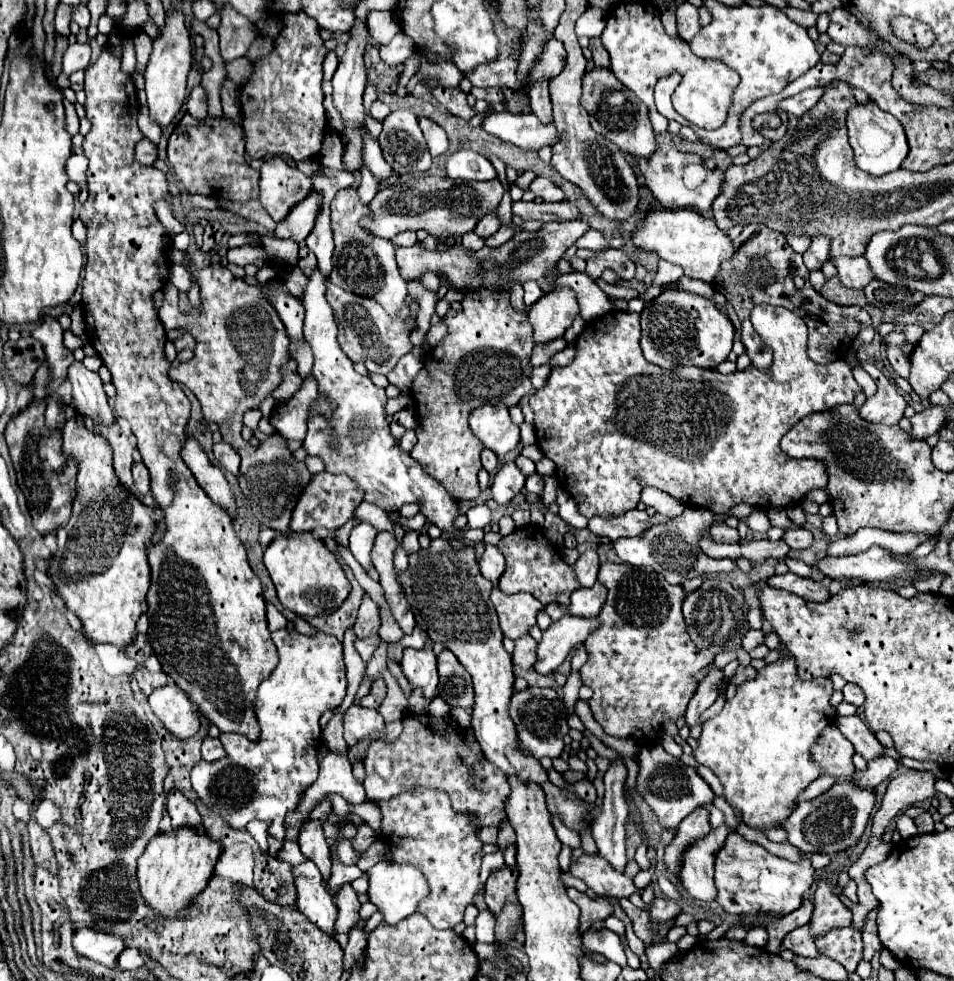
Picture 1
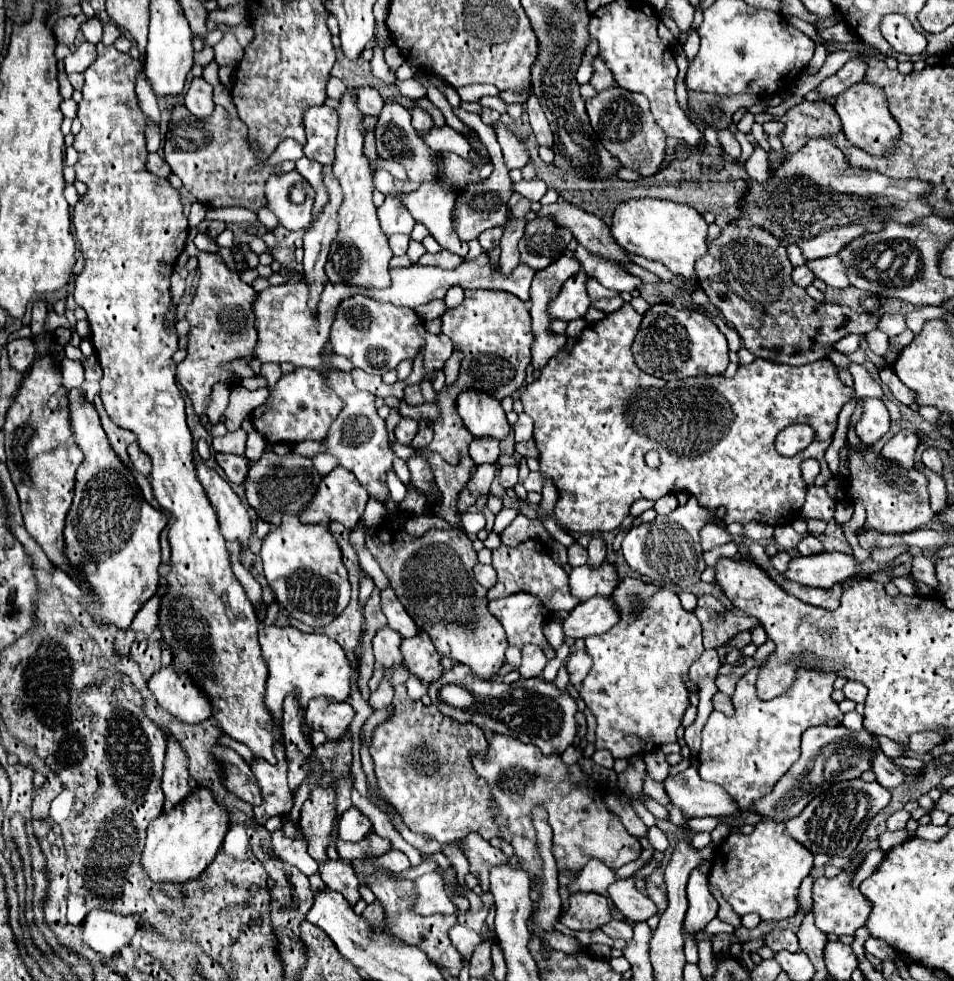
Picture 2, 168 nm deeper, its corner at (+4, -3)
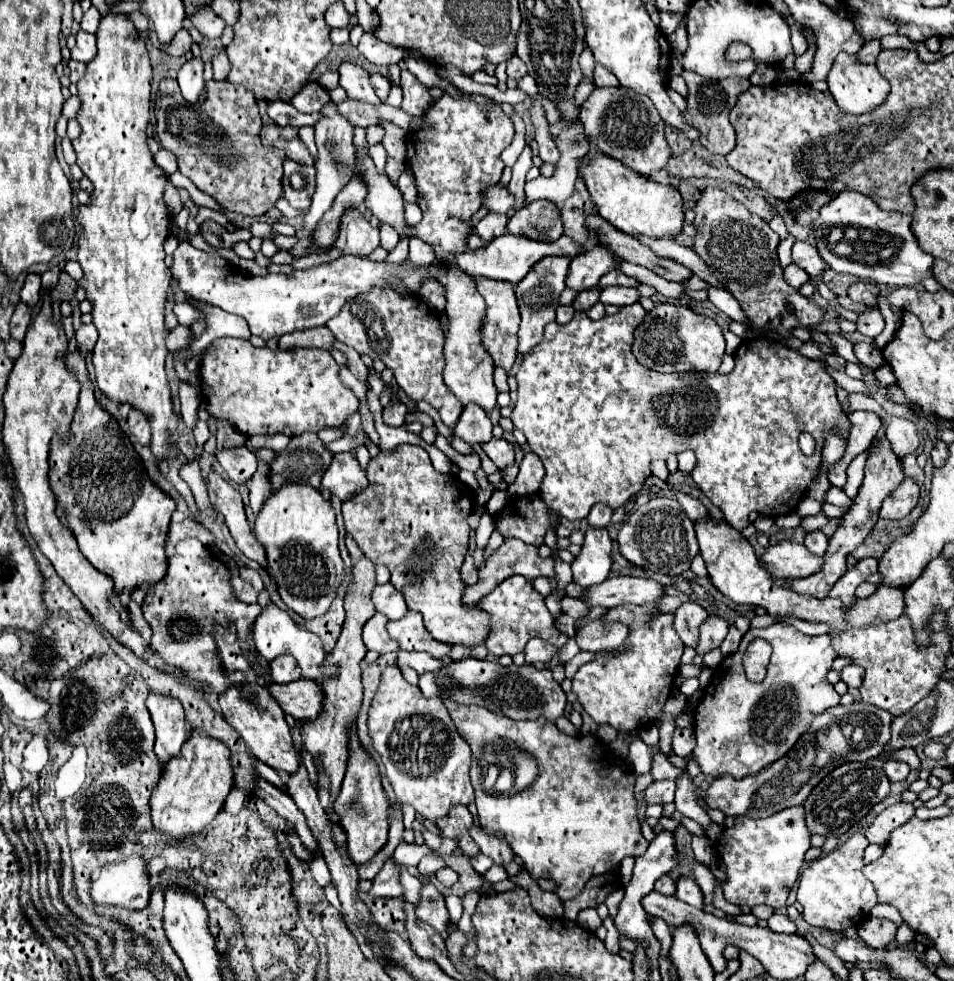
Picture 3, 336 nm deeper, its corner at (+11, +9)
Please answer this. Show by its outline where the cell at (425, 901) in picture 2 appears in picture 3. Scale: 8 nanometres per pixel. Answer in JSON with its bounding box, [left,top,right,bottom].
[436,867,458,887]

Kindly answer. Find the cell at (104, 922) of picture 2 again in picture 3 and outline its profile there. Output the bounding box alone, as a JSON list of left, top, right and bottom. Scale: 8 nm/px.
[92,855,150,911]

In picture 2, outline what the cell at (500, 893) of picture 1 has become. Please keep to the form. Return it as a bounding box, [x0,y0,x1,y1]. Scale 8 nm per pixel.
[463,833,507,891]

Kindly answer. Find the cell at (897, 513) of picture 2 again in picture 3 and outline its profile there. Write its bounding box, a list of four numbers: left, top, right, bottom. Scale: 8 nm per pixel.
[880,477,920,519]

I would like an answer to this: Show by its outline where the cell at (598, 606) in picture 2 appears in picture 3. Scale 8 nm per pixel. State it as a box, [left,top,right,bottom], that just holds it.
[582,577,664,609]

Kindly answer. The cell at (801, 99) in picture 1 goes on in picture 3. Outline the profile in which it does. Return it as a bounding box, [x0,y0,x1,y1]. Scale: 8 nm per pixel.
[856,39,880,63]

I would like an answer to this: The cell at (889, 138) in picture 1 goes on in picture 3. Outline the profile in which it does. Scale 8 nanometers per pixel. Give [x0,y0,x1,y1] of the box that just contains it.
[826,53,890,115]

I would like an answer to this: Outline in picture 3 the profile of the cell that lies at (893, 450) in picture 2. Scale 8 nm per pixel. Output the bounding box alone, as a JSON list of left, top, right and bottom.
[790,437,904,599]

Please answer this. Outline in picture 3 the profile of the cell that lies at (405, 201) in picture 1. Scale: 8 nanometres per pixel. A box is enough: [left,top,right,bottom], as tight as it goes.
[482,183,514,213]

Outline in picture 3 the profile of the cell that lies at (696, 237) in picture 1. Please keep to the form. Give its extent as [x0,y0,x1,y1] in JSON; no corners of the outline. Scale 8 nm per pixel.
[580,153,684,239]

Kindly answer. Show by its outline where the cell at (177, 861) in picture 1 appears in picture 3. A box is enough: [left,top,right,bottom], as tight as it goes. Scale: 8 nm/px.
[150,731,234,839]

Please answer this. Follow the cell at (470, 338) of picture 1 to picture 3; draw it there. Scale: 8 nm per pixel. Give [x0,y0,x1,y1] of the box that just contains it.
[474,279,520,371]

